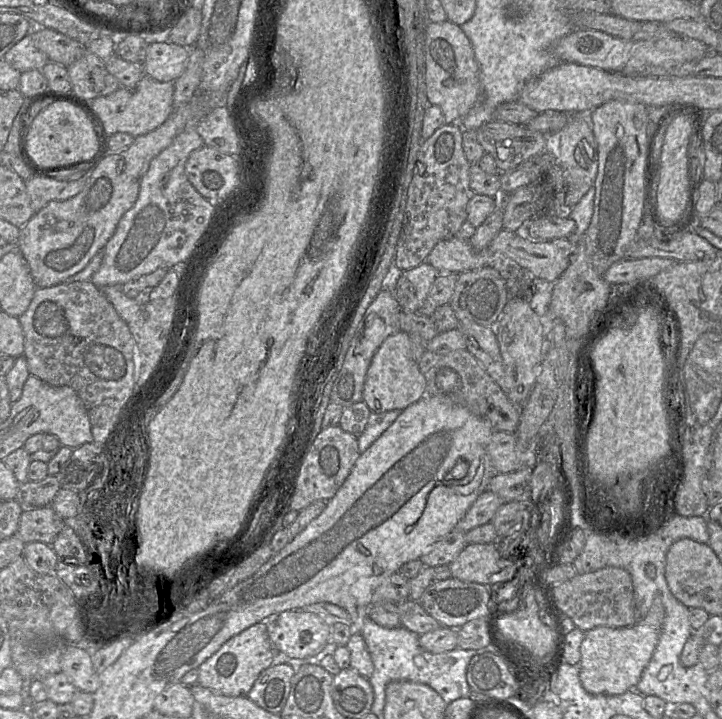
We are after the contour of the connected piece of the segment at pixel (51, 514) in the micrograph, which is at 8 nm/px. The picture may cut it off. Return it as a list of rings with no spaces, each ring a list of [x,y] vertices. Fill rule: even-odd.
[[[50,505],[36,509],[24,509],[16,534],[25,544],[43,542],[52,546],[65,524],[65,520]]]

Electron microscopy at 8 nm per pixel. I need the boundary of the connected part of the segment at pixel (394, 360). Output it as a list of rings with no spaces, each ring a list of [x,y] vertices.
[[[400,331],[387,337],[374,354],[368,367],[362,400],[371,412],[404,410],[426,395],[426,378],[413,359],[409,334]]]

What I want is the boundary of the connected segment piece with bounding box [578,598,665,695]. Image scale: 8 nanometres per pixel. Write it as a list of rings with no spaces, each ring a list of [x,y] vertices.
[[[654,598],[647,615],[633,626],[596,627],[586,631],[580,646],[581,658],[578,664],[583,688],[594,695],[619,695],[634,690],[655,651],[664,617],[661,598]]]

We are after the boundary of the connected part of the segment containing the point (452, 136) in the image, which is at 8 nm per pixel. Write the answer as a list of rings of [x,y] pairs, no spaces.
[[[458,123],[445,124],[423,143],[417,154],[408,189],[405,221],[395,253],[395,265],[401,271],[415,268],[423,263],[437,243],[453,238],[467,220],[467,204],[475,193],[470,188],[471,163],[464,154],[463,132]]]

